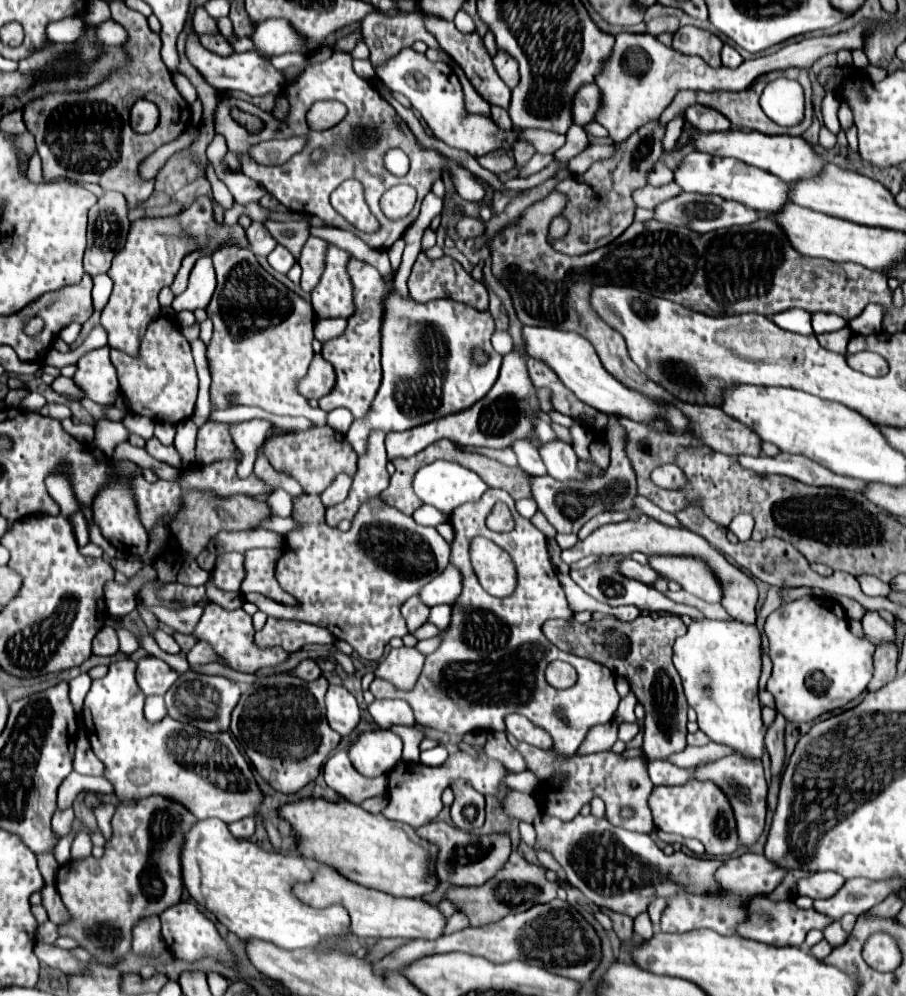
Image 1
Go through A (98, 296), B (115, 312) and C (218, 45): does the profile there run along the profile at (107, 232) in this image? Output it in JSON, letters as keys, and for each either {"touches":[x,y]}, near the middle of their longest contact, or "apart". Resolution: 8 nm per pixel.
{"A":{"touches":[99,273]},"B":{"touches":[121,249]},"C":"apart"}

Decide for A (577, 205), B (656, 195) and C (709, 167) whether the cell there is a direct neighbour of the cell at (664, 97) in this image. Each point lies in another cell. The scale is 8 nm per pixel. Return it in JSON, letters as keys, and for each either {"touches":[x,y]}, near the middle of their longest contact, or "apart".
{"A":{"touches":[636,130]},"B":"apart","C":"apart"}

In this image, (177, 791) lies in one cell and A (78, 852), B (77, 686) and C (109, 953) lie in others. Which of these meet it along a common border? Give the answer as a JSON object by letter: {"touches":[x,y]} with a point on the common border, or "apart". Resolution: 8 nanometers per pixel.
{"A":"apart","B":{"touches":[85,697]},"C":{"touches":[165,798]}}

